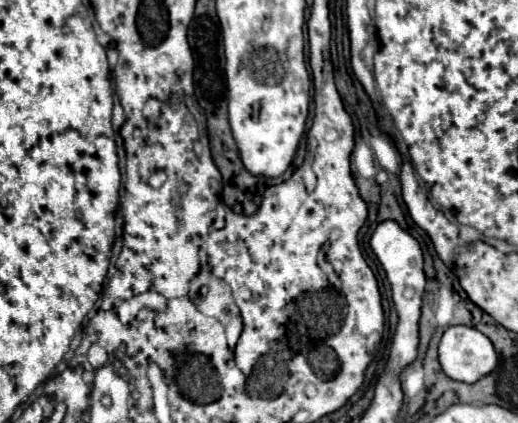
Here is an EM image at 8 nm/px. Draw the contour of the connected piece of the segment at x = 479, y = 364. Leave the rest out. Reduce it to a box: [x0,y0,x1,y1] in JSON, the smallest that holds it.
[439,327,497,383]

